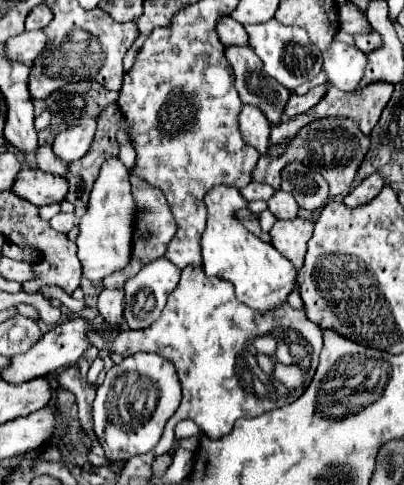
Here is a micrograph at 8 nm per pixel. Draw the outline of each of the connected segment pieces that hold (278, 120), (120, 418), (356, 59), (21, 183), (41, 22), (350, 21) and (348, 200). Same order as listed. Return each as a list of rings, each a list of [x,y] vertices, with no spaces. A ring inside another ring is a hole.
[[[229,47],[229,49],[225,49],[225,57],[231,63],[233,77],[235,77],[235,89],[239,93],[241,101],[245,105],[253,105],[253,107],[261,109],[261,113],[267,117],[267,121],[271,125],[281,125],[283,119],[285,119],[285,107],[289,103],[291,91],[285,89],[283,85],[279,85],[277,81],[273,81],[273,77],[269,77],[263,71],[261,59],[253,53],[251,47]]]
[[[137,353],[107,371],[103,385],[97,389],[93,403],[95,435],[107,457],[131,459],[133,455],[149,453],[163,435],[167,419],[181,403],[181,381],[177,369],[157,353]],[[149,377],[151,381],[145,381]]]
[[[333,41],[333,45],[327,51],[323,51],[323,71],[327,73],[327,85],[337,87],[341,91],[351,93],[361,83],[365,67],[367,67],[367,55],[361,49],[357,49],[355,45]]]
[[[25,165],[11,191],[19,193],[19,197],[41,207],[53,201],[61,203],[69,191],[69,183],[61,175],[43,173],[41,169],[31,169],[29,165]]]
[[[41,5],[37,9],[33,9],[33,13],[29,13],[29,17],[25,20],[25,30],[32,31],[43,29],[53,19],[53,13],[49,11],[47,5]]]
[[[347,3],[345,7],[339,7],[339,17],[341,17],[341,29],[347,31],[351,37],[355,37],[359,33],[367,35],[367,33],[373,31],[369,21],[363,19],[363,11],[353,3]]]
[[[373,173],[369,175],[365,181],[361,181],[357,187],[353,187],[347,195],[345,195],[345,205],[349,207],[357,207],[363,203],[369,203],[373,197],[379,195],[379,191],[385,187],[385,177],[381,173]]]

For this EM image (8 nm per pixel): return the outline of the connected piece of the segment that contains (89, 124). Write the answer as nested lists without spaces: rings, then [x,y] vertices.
[[[85,119],[81,125],[65,129],[53,141],[55,155],[61,157],[63,161],[81,159],[89,151],[95,131],[97,131],[97,119]]]

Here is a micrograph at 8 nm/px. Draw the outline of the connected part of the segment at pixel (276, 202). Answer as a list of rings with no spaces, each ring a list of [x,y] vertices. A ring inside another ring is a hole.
[[[275,191],[275,195],[267,201],[269,211],[277,217],[277,219],[293,219],[297,217],[297,209],[299,205],[295,203],[295,199],[285,193],[285,191]]]

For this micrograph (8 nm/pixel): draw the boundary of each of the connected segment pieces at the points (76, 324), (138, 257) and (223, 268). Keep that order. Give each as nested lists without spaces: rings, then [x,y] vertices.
[[[75,317],[75,319],[63,321],[63,323],[55,325],[49,333],[45,333],[41,337],[41,341],[37,341],[37,345],[33,345],[27,353],[23,353],[21,357],[13,357],[11,359],[11,367],[1,371],[1,379],[9,381],[9,383],[23,383],[23,381],[29,381],[29,379],[35,379],[35,377],[49,375],[51,371],[55,371],[59,367],[71,367],[91,347],[91,341],[89,341],[89,333],[91,331],[97,333],[97,335],[101,335],[105,339],[105,337],[111,335],[111,329],[121,331],[121,323],[117,323],[117,325],[101,323],[99,327],[93,327],[91,321],[85,319],[85,317]]]
[[[133,179],[133,197],[135,197],[135,203],[137,203],[137,215],[135,215],[135,231],[133,231],[133,245],[131,245],[131,261],[125,269],[109,275],[103,279],[103,285],[105,287],[113,287],[113,289],[121,289],[123,283],[133,277],[133,273],[137,273],[137,269],[141,269],[141,265],[145,261],[153,261],[153,259],[159,259],[165,255],[165,249],[167,249],[167,243],[173,239],[175,235],[175,219],[173,219],[173,213],[167,205],[167,199],[165,195],[147,185],[145,181],[141,179]]]
[[[215,185],[205,193],[203,201],[207,207],[207,227],[201,235],[205,275],[231,281],[237,299],[257,311],[269,311],[285,303],[287,295],[295,289],[297,269],[291,265],[291,261],[281,257],[273,245],[263,243],[259,237],[249,233],[237,219],[237,211],[247,207],[247,199],[241,195],[241,191],[229,185]]]

